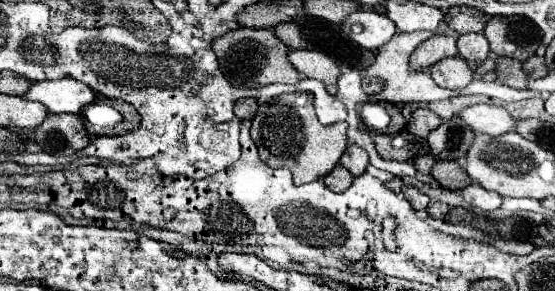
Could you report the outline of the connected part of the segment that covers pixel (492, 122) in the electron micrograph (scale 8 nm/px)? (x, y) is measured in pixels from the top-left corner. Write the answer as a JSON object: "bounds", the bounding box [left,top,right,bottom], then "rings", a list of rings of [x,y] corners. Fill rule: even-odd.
{"bounds":[459,104,515,136],"rings":[[[475,104],[459,112],[461,120],[471,126],[475,134],[485,132],[489,136],[499,136],[505,134],[505,130],[515,128],[515,118],[509,116],[509,112],[501,106],[491,106],[491,104]]]}

